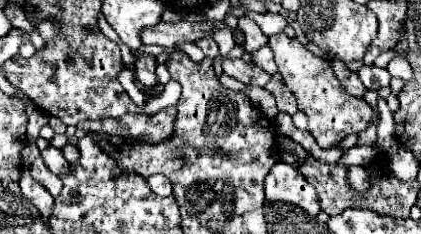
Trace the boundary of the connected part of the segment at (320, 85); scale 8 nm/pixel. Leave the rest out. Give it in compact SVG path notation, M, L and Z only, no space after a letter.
M277 33L269 37L269 45L275 53L275 63L279 65L283 83L295 95L299 111L307 115L307 131L315 137L315 143L321 149L337 147L339 141L343 141L347 135L359 135L371 125L375 117L379 117L379 111L369 107L365 99L353 97L341 89L341 83L335 77L329 61L311 55L303 45L299 45L299 41L289 39L285 33Z

